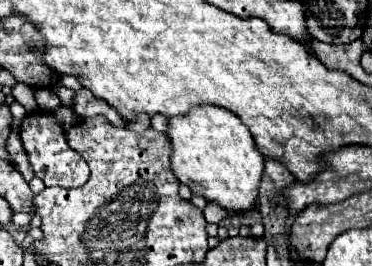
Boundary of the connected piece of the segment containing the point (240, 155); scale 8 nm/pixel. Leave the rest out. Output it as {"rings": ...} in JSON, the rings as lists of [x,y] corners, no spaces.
{"rings":[[[201,105],[193,107],[191,115],[169,119],[167,135],[173,145],[171,169],[195,195],[201,195],[231,213],[255,209],[265,157],[257,151],[255,141],[241,119],[221,107]]]}

